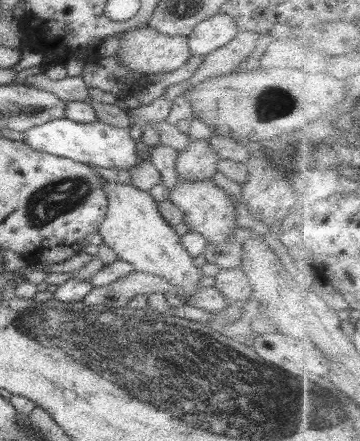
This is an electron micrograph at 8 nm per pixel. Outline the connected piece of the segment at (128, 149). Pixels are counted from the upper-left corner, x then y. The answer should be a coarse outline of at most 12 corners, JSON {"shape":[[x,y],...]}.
{"shape":[[64,116],[23,132],[42,153],[101,168],[137,165],[129,127]]}

